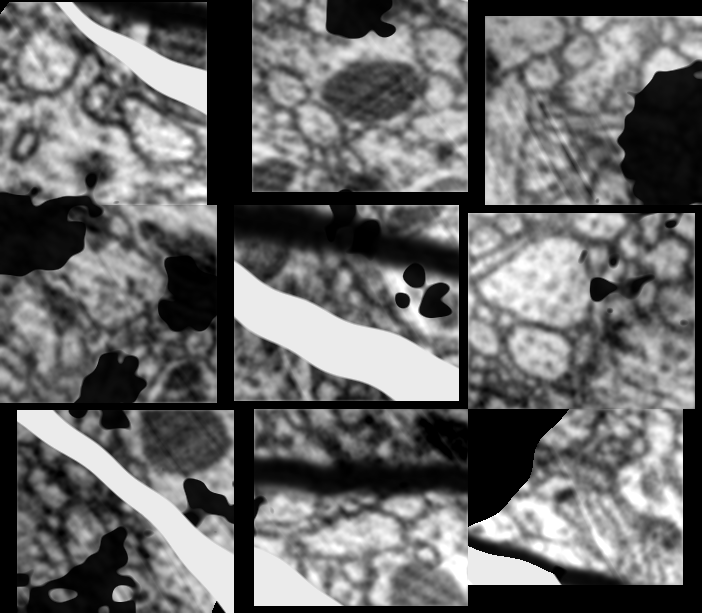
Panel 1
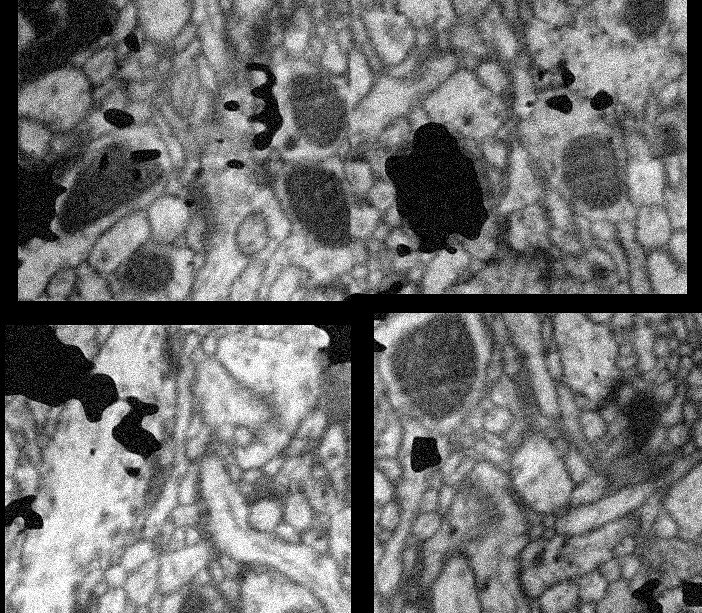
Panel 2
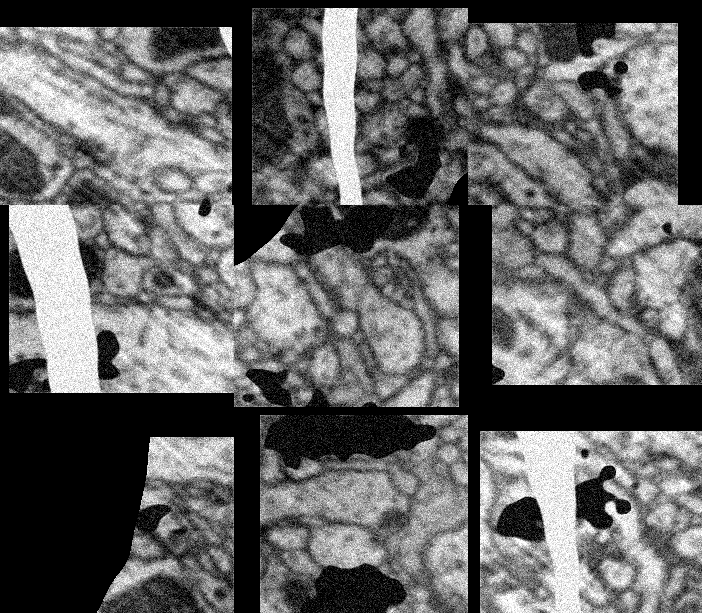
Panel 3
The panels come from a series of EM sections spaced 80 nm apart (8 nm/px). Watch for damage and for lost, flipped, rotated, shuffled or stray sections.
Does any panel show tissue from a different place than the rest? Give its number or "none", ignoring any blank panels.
none

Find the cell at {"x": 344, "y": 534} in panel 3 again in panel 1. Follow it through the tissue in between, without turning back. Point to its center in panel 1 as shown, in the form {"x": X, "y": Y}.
{"x": 536, "y": 351}

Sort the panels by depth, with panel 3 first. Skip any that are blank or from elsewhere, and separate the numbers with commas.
3, 2, 1

